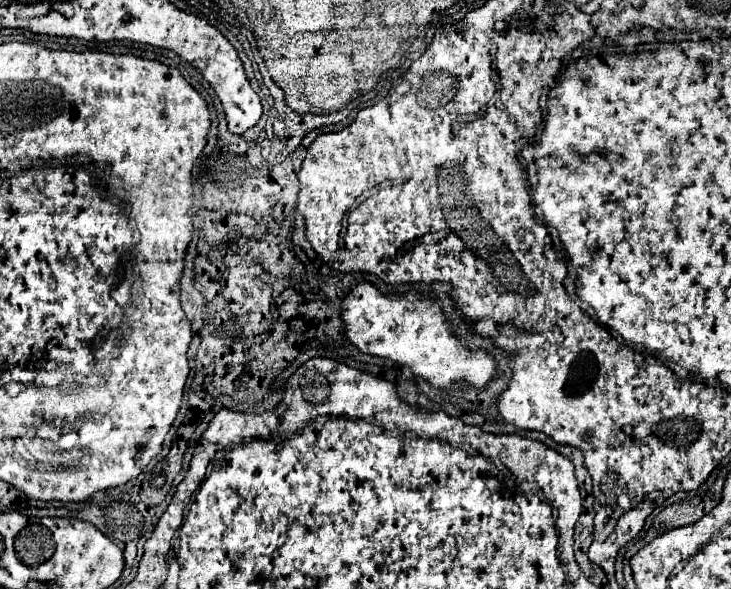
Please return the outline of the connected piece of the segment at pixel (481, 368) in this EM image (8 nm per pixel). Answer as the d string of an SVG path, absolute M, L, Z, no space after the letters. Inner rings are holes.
M362 282L342 302L348 340L364 354L390 358L422 376L436 388L446 388L454 380L466 380L474 388L484 388L496 376L496 362L484 352L470 352L452 336L440 306L430 300L418 300L418 292L406 296L384 296L378 288Z

